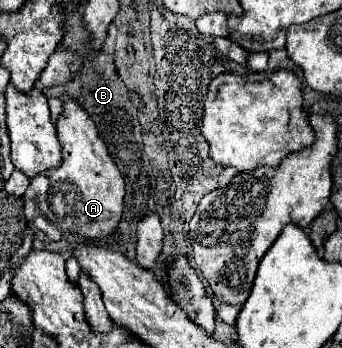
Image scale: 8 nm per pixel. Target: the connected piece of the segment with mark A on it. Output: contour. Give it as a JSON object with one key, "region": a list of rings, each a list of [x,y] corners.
{"region":[[[72,97],[62,101],[62,113],[56,119],[56,131],[62,145],[62,163],[52,171],[44,171],[32,177],[26,199],[32,199],[40,213],[50,219],[50,225],[62,233],[74,233],[80,237],[102,239],[116,229],[122,217],[124,203],[124,179],[114,161],[110,159],[106,145],[98,137],[96,125],[88,111]]]}

